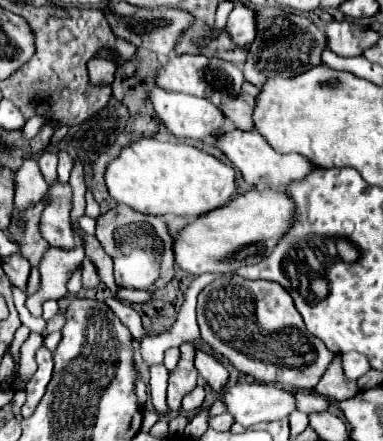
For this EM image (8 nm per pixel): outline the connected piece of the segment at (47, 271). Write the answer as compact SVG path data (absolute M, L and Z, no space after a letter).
M75 246L73 250L61 250L61 248L49 248L49 252L41 258L39 272L41 272L41 284L35 296L29 296L25 306L27 310L39 318L41 316L41 304L49 298L59 300L67 294L67 282L73 274L73 268L77 268L85 258L83 246Z

